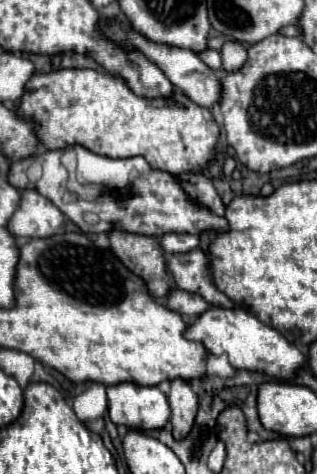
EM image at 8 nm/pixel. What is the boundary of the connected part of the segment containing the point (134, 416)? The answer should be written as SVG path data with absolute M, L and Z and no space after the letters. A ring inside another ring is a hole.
M120 383L108 387L108 411L116 425L152 431L162 429L170 419L166 395L158 387Z

